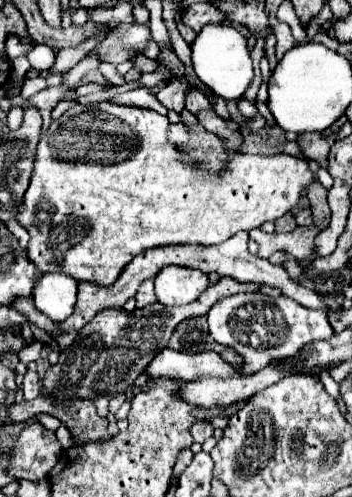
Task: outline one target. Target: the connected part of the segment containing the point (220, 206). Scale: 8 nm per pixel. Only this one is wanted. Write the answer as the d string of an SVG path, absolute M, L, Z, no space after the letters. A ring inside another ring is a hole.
M110 101L102 103L92 103L92 105L74 105L70 111L66 111L58 121L52 121L48 127L46 135L40 139L36 147L36 159L34 159L34 169L30 177L30 185L26 189L26 195L22 203L18 205L18 223L30 233L28 241L28 257L30 261L42 271L42 273L66 273L74 277L76 281L88 281L96 283L102 287L114 285L122 269L142 251L152 249L152 247L162 247L162 245L218 245L222 241L228 241L232 235L238 231L252 231L260 227L266 221L276 221L284 213L292 211L294 205L300 201L300 193L308 187L308 183L314 179L314 175L308 169L308 159L298 159L286 153L274 153L274 155L234 155L228 161L228 167L224 171L216 173L204 173L198 167L188 167L184 161L180 161L180 153L172 147L172 141L168 137L168 119L164 115L158 115L156 111L150 109L140 109L140 107L128 107L128 105L114 105Z

